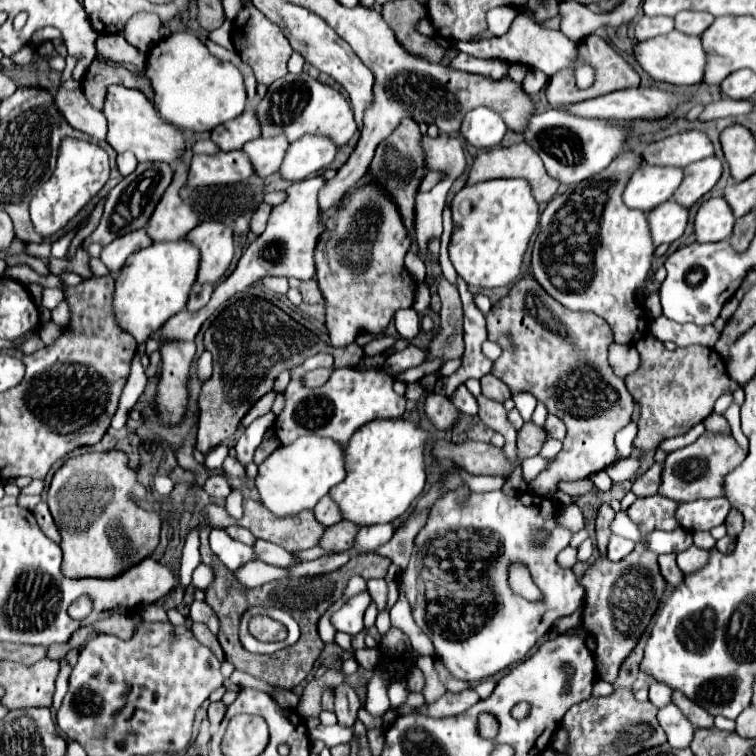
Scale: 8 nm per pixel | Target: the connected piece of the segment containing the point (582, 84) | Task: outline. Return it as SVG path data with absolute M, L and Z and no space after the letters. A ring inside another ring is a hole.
M517 14L509 32L499 36L499 38L481 38L481 40L469 40L469 42L455 42L455 48L459 52L467 52L469 56L475 58L501 58L509 64L527 64L531 68L537 68L541 72L545 72L547 76L553 76L555 72L563 70L563 68L571 68L575 66L575 82L577 88L589 88L595 82L595 70L585 64L579 62L579 50L577 50L577 42L569 40L563 32L559 30L545 30L539 28L539 24L535 20L531 20L525 14Z

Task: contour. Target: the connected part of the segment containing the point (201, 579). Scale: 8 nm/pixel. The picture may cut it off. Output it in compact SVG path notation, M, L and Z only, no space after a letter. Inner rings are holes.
M199 564L193 572L193 588L195 590L205 590L205 586L211 584L211 570L207 570L207 566Z

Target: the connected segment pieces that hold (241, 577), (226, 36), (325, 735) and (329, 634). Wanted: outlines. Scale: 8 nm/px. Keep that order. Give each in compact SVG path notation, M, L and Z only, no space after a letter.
M251 562L247 566L241 566L239 570L235 570L235 578L239 584L243 584L245 588L255 588L261 586L265 582L271 582L271 576L281 576L281 578L291 578L289 570L285 568L275 568L269 566L265 562Z
M227 20L223 26L219 26L217 30L213 30L211 34L209 34L209 38L215 42L215 44L219 44L219 46L225 46L225 48L233 48L233 44L231 44L231 22Z
M319 726L317 730L313 730L313 738L323 740L329 748L337 746L337 744L345 744L353 738L353 728L341 728L341 726Z
M327 610L321 618L319 618L319 636L323 642L333 642L333 636L335 636L335 628L331 626L329 618L331 618L333 610Z

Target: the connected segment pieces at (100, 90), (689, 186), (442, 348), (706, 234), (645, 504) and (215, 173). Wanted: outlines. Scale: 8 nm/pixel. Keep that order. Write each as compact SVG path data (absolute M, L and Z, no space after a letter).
M95 58L91 62L91 66L87 68L87 74L81 80L83 86L83 94L87 98L87 102L97 108L103 110L103 102L105 102L105 92L107 86L111 84L123 84L127 88L137 88L141 90L149 100L153 100L153 88L151 82L143 76L137 76L135 72L123 68L123 66L109 66L103 58Z
M715 156L693 162L691 166L685 168L685 178L683 186L679 186L679 192L675 194L675 202L681 206L693 206L701 196L705 196L721 178L723 174L723 164Z
M447 278L437 280L437 290L441 298L441 332L433 340L429 352L429 360L443 356L443 358L461 358L463 356L463 310L457 288L447 282Z
M723 196L709 198L707 202L703 202L703 206L695 216L697 242L727 240L733 234L733 226L735 226L735 216L727 200Z
M653 494L653 496L645 496L645 498L637 498L629 508L627 508L627 516L643 530L643 532L651 532L651 530L675 529L679 524L675 522L675 500L669 500L661 494Z
M243 150L217 152L213 156L199 154L191 160L187 184L193 188L211 184L235 184L253 174L253 164Z

